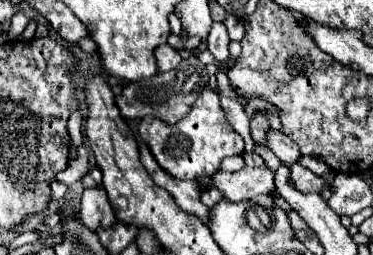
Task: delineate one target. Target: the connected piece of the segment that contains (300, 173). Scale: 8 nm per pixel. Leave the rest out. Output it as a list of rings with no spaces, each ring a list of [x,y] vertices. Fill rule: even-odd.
[[[289,164],[287,166],[289,168],[289,172],[291,172],[291,176],[289,176],[289,180],[291,180],[291,184],[299,190],[299,192],[321,192],[321,190],[325,190],[325,188],[329,188],[329,186],[325,186],[323,184],[323,180],[319,178],[319,176],[315,176],[311,170],[307,170],[307,168],[303,168],[303,166],[299,166],[299,164]]]

